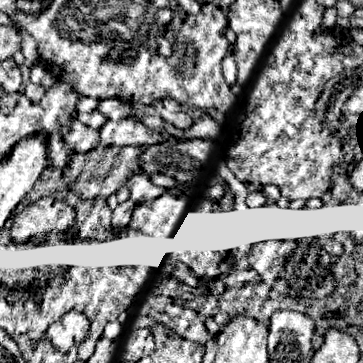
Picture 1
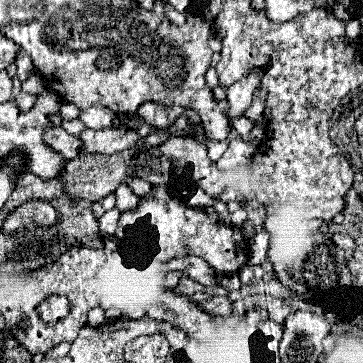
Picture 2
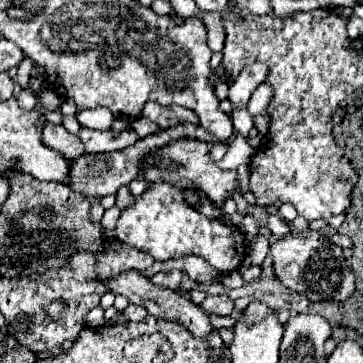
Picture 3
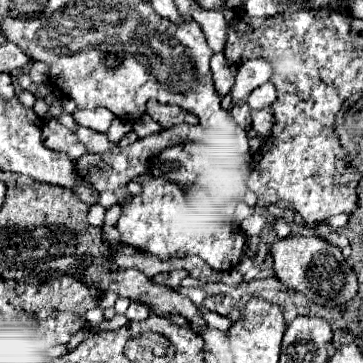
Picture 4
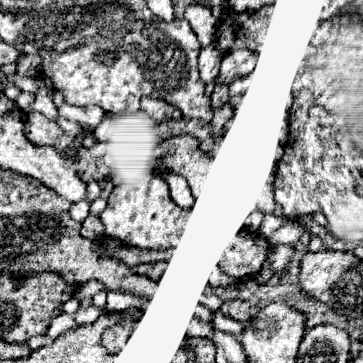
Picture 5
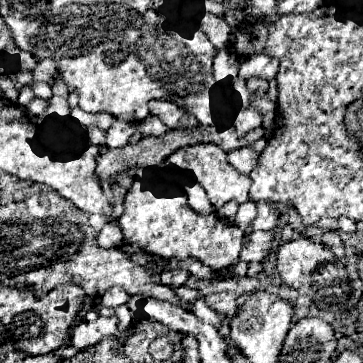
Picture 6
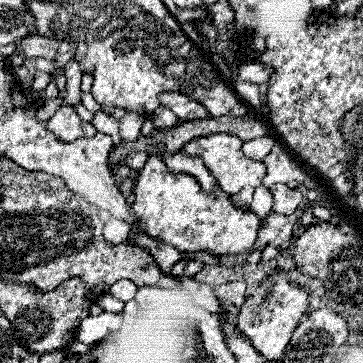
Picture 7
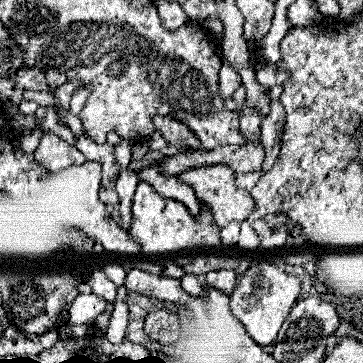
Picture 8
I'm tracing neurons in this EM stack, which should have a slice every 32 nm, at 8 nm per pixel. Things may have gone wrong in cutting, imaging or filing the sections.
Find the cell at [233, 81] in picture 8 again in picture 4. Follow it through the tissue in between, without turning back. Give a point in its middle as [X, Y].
[224, 77]

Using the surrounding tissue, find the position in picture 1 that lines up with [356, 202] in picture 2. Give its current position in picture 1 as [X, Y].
[347, 183]

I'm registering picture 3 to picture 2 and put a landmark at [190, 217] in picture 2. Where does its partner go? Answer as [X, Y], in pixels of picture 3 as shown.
[190, 217]

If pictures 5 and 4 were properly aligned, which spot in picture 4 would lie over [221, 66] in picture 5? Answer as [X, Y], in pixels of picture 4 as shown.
[238, 73]

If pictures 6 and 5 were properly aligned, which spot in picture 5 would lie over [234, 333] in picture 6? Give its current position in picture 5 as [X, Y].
[248, 339]

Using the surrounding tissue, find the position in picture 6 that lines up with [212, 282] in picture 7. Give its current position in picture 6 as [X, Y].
[203, 291]

